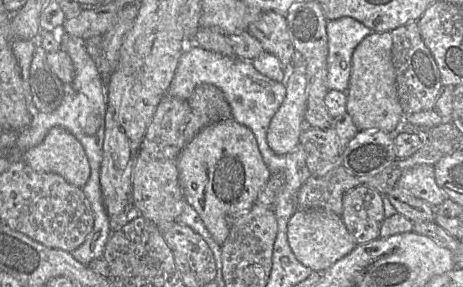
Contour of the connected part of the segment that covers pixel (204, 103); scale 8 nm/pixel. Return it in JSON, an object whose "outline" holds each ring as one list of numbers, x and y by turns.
{"outline":[[213,84,198,85,187,101,191,108,191,118,185,129,187,144,206,126,232,118,224,93]]}

